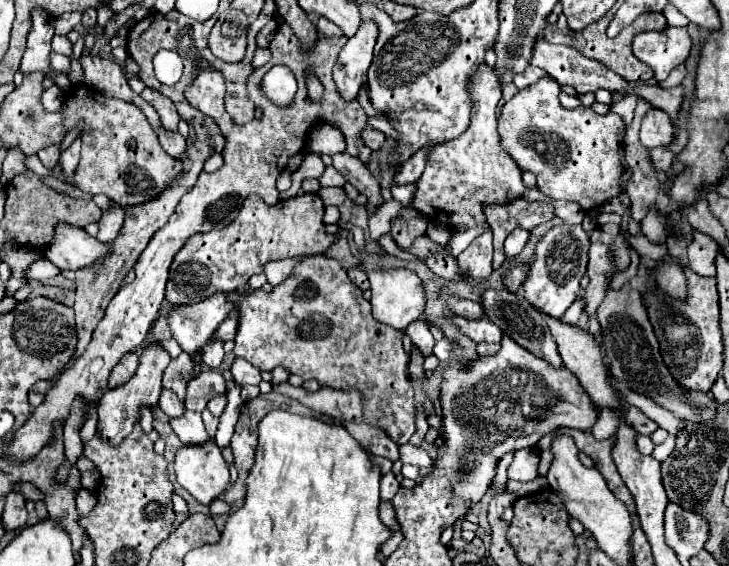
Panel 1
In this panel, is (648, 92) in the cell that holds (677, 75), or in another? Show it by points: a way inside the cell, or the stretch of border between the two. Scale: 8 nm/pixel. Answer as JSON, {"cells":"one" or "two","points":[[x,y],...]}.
{"cells":"two","points":[[657,83],[660,87],[662,87],[662,89],[673,89],[681,85]]}

